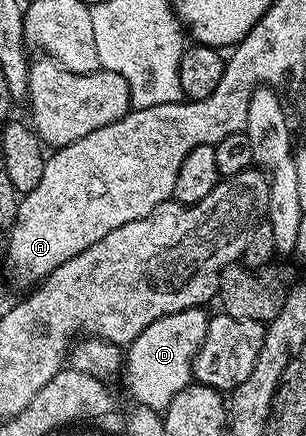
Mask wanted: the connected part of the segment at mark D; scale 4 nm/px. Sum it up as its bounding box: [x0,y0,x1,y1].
[123,307,210,411]

